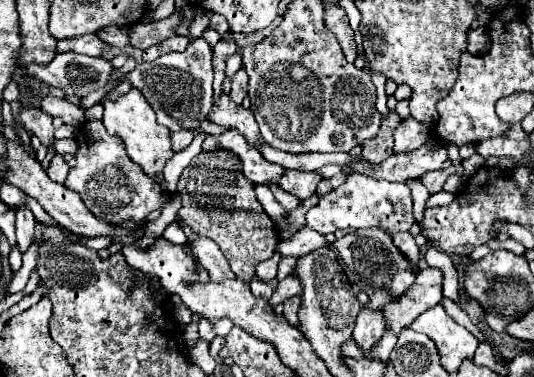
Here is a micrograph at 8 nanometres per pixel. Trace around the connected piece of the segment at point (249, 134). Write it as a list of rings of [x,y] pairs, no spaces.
[[[221,95],[221,101],[217,105],[213,105],[209,119],[225,129],[241,131],[241,135],[245,135],[245,139],[249,139],[249,145],[253,149],[261,149],[265,145],[251,109],[235,105],[227,95]]]

